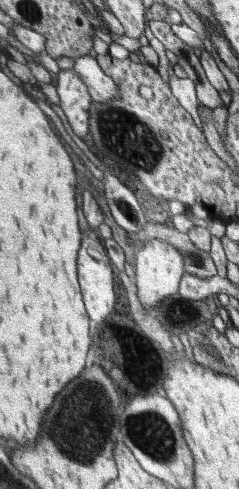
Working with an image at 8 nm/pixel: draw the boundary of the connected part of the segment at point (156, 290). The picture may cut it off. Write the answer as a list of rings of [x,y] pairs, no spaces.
[[[153,240],[137,252],[135,260],[135,286],[139,295],[139,302],[145,310],[152,310],[159,302],[169,296],[179,294],[181,279],[186,274],[185,258],[181,252],[165,240]]]

